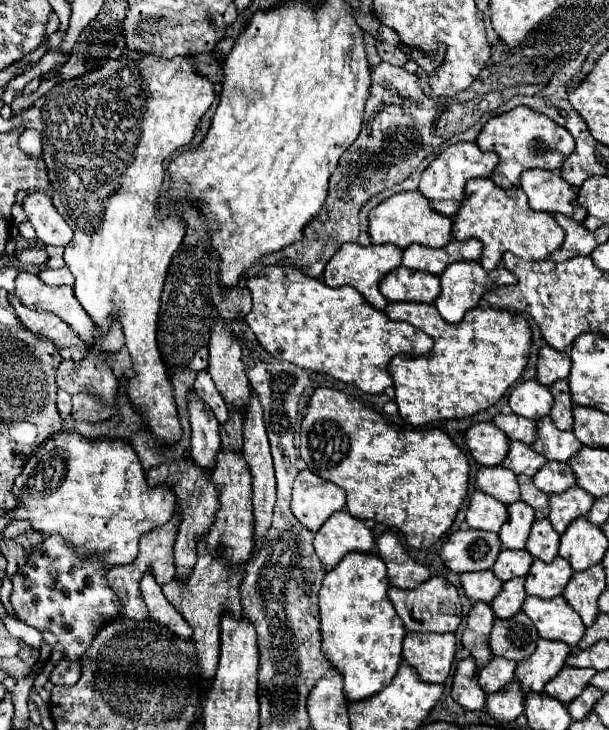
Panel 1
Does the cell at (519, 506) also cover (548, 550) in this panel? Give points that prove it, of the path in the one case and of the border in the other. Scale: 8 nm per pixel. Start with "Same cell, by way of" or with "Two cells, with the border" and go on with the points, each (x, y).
Two cells, with the border (525, 549), (526, 541), (530, 536), (532, 523), (534, 523), (535, 520)

